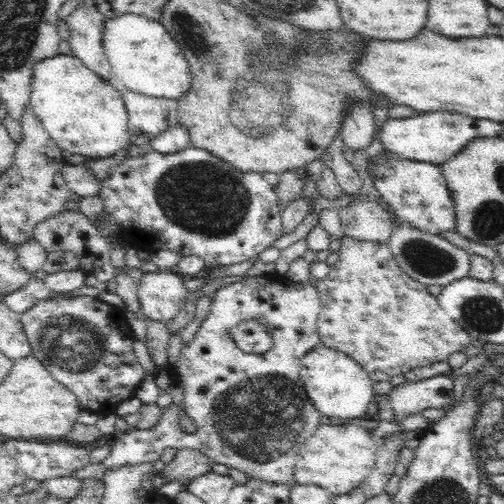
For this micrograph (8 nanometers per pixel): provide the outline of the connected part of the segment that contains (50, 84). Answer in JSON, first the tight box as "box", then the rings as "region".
{"box":[29,54,130,159],"region":[[[58,54],[37,62],[33,68],[31,98],[29,107],[36,113],[38,121],[50,138],[61,150],[80,154],[87,159],[108,158],[130,143],[128,135],[128,115],[121,94],[110,85],[110,81],[100,79],[74,55]]]}

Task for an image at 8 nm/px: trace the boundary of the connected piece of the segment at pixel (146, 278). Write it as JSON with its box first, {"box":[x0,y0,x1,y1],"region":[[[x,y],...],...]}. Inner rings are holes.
{"box":[136,270,188,323],"region":[[[170,270],[144,273],[137,284],[136,294],[138,303],[140,303],[140,312],[144,314],[147,320],[160,321],[167,323],[178,314],[179,308],[186,302],[188,291],[182,285],[183,279]]]}

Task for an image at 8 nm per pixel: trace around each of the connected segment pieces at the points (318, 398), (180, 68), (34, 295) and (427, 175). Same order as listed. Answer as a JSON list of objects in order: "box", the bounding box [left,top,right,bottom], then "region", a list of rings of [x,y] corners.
[{"box":[299,342,374,418],"region":[[[321,342],[300,358],[299,377],[302,379],[309,399],[322,416],[359,418],[367,416],[368,404],[373,401],[374,381],[371,376],[352,360],[351,356],[328,348]]]},{"box":[102,13,192,101],"region":[[[132,13],[105,18],[102,48],[111,71],[131,92],[176,101],[191,88],[192,73],[179,44],[156,20]]]},{"box":[3,276,64,315],"region":[[[32,276],[24,288],[7,294],[3,297],[3,300],[12,312],[21,315],[30,310],[39,300],[46,300],[51,296],[64,297],[62,295],[58,296],[56,292],[51,291],[43,279],[36,279]]]},{"box":[368,152,455,236],"region":[[[388,152],[373,156],[368,163],[374,186],[399,220],[438,236],[455,230],[455,204],[439,165],[400,159]]]}]

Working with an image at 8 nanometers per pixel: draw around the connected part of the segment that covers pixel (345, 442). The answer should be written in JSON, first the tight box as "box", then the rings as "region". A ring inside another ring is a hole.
{"box":[293,423,377,497],"region":[[[356,423],[320,425],[316,434],[308,438],[300,450],[293,479],[298,485],[319,485],[334,497],[347,496],[369,476],[375,466],[377,445],[371,433]]]}

